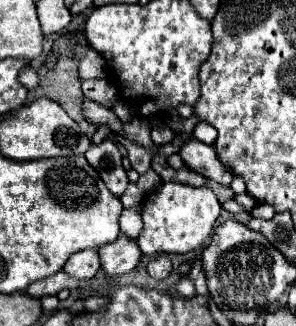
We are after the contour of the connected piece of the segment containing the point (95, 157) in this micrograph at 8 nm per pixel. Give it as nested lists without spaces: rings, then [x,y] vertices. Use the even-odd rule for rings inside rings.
[[[104,139],[100,145],[92,145],[86,151],[86,159],[98,171],[112,195],[120,197],[126,191],[130,181],[122,167],[122,155],[118,151],[118,145],[112,139]]]

